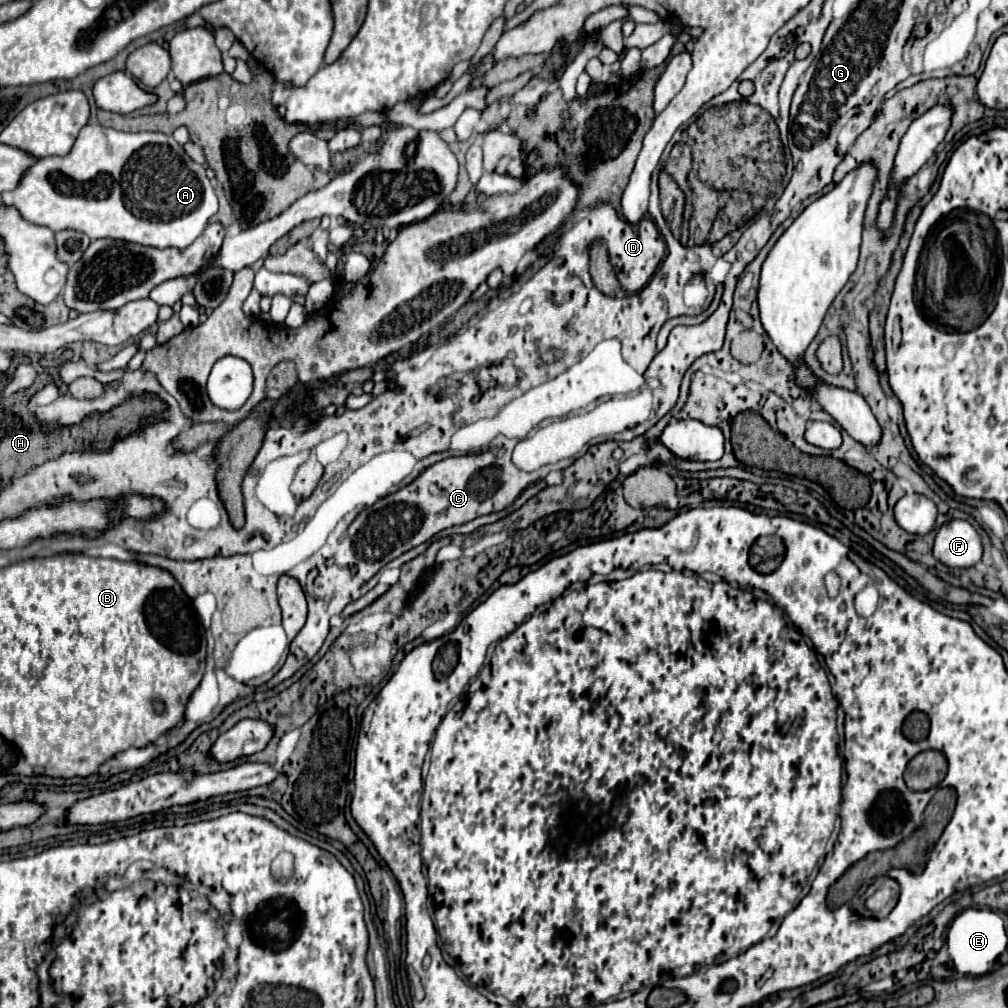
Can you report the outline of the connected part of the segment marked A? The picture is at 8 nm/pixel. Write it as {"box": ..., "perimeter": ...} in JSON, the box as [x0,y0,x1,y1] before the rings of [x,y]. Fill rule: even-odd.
{"box":[1,125,217,249],"perimeter":[[[85,125],[77,139],[73,149],[65,155],[65,157],[45,157],[35,161],[21,177],[19,185],[13,191],[3,191],[1,193],[1,205],[3,207],[15,207],[21,217],[33,225],[45,225],[53,231],[63,231],[63,229],[75,229],[85,233],[89,239],[103,239],[103,237],[111,237],[111,239],[121,239],[121,241],[131,241],[131,243],[139,243],[139,245],[147,245],[147,247],[157,247],[157,249],[165,249],[165,247],[189,247],[207,227],[209,219],[217,213],[217,195],[205,175],[205,167],[195,163],[185,151],[183,147],[169,135],[163,133],[123,133],[117,129],[109,129],[109,127],[101,127],[101,125]]]}

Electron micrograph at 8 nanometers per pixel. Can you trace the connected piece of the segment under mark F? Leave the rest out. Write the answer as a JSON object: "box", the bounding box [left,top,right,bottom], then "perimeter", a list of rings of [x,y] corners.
{"box":[933,519,981,567],"perimeter":[[[963,519],[945,523],[933,545],[933,555],[947,567],[973,567],[981,561],[981,537],[975,527]]]}

